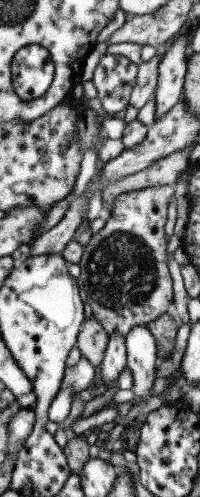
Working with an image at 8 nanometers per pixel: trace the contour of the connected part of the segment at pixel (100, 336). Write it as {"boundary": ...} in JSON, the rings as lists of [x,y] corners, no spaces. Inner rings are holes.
{"boundary":[[[92,317],[83,323],[76,347],[81,352],[81,356],[96,367],[103,360],[109,337],[103,325]]]}

